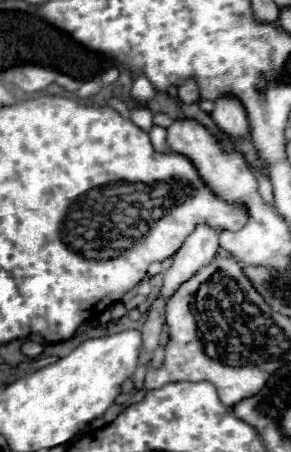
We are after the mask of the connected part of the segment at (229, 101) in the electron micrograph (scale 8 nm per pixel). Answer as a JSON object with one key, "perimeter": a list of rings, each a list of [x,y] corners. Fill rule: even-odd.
{"perimeter":[[[231,94],[215,100],[215,110],[211,112],[211,116],[217,126],[231,138],[245,136],[249,130],[249,116],[245,112],[245,106]]]}

